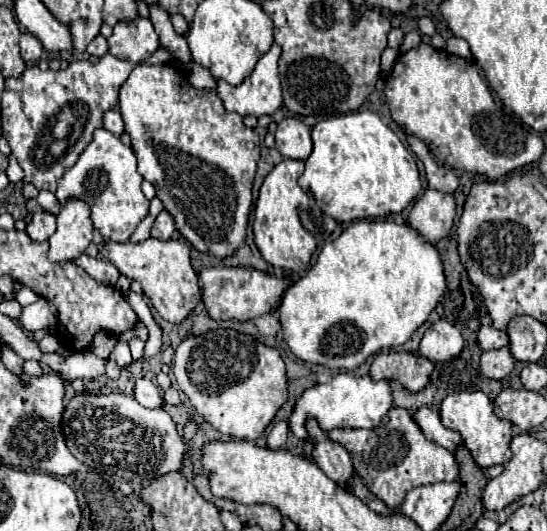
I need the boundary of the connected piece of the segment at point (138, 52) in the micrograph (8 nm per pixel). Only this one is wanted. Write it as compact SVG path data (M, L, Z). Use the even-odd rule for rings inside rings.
M137 18L133 22L119 22L113 28L113 36L107 38L109 54L129 60L133 64L143 62L159 48L159 36L147 18Z

